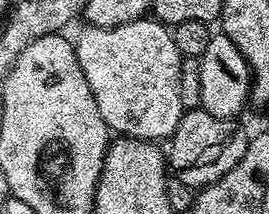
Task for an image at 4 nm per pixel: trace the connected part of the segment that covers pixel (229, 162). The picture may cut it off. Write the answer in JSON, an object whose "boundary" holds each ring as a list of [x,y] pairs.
{"boundary":[[[201,108],[187,109],[180,124],[176,124],[176,132],[168,139],[169,173],[192,188],[203,188],[220,180],[236,167],[245,152],[248,134],[238,124],[232,118],[208,116]]]}

